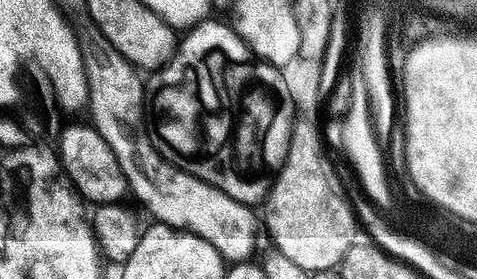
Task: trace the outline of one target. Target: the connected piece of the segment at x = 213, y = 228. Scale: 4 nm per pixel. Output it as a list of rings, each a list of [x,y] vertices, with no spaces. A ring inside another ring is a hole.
[[[91,20],[79,27],[80,51],[84,56],[84,73],[88,79],[87,113],[92,113],[91,125],[110,144],[124,178],[128,181],[131,197],[136,197],[157,223],[173,226],[175,230],[187,230],[210,244],[221,258],[229,263],[251,259],[252,244],[258,218],[251,214],[245,203],[226,196],[218,188],[206,184],[201,178],[172,166],[152,146],[144,117],[144,82],[137,67],[127,62],[102,36]]]

